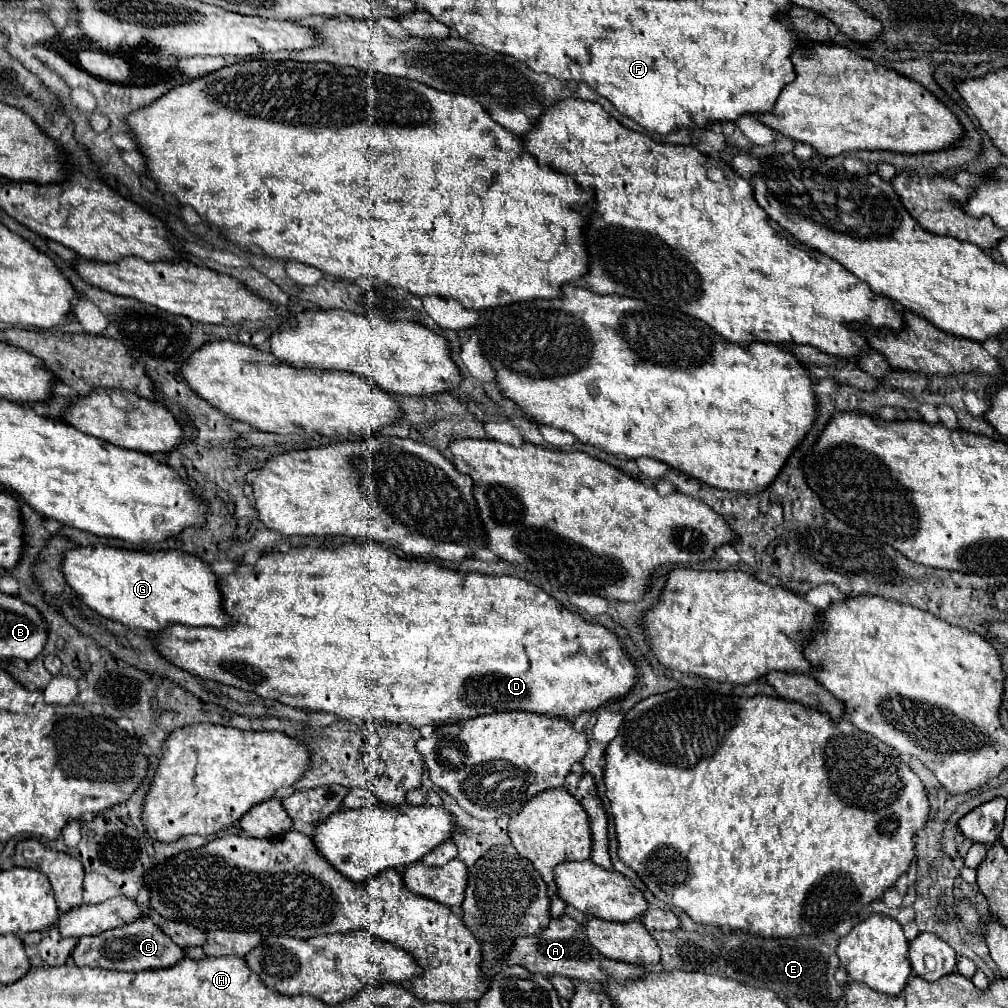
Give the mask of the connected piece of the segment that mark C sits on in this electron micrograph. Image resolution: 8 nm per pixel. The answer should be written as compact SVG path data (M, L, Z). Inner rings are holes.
M138 918L132 924L124 924L122 928L106 930L98 936L84 936L78 940L72 958L76 966L90 966L90 968L108 968L120 972L142 972L142 970L162 970L170 968L176 962L186 958L184 948L176 946L176 942L150 918Z

